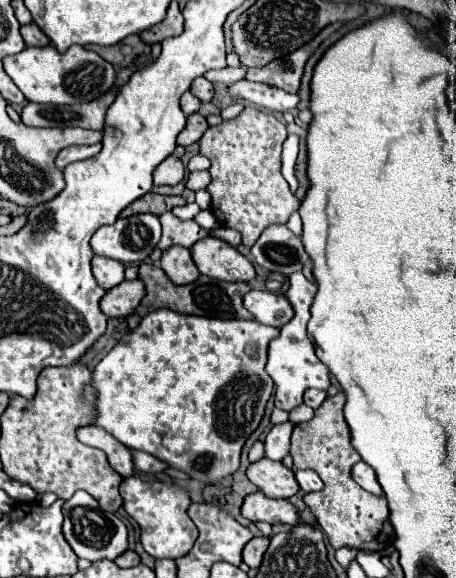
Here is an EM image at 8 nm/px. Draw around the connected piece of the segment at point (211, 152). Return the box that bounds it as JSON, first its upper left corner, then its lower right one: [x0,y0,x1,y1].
[197,106,299,248]

